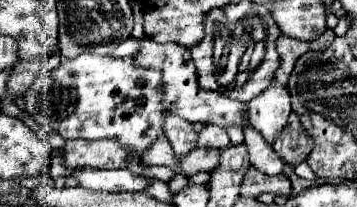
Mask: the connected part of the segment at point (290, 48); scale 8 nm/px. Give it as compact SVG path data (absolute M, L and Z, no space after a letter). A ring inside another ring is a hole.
M279 36L277 52L281 56L281 66L275 72L275 80L281 84L287 84L287 78L289 78L295 62L297 62L297 58L301 54L305 54L307 50L309 50L309 42L299 42L299 40L293 40L287 36Z

